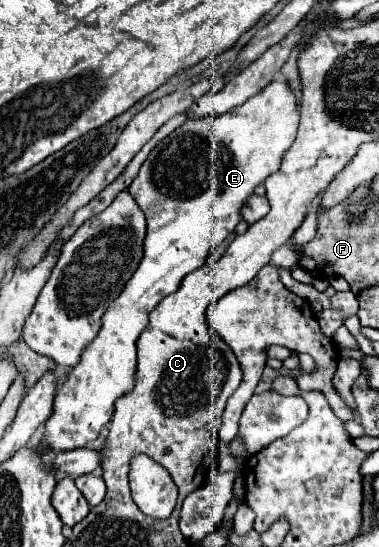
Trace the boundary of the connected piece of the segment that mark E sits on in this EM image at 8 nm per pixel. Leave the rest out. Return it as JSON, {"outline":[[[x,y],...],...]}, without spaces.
{"outline":[[[273,80],[257,96],[249,98],[245,104],[221,114],[207,118],[187,118],[177,130],[163,138],[143,162],[139,174],[129,186],[129,194],[135,198],[139,208],[147,218],[145,254],[135,272],[127,282],[127,288],[111,302],[103,314],[103,326],[97,338],[87,346],[81,362],[69,372],[67,380],[59,384],[53,414],[47,420],[47,430],[43,436],[43,446],[47,450],[75,450],[95,440],[101,428],[111,420],[115,400],[131,392],[135,386],[137,372],[137,352],[135,342],[139,334],[149,324],[151,310],[169,294],[173,294],[181,280],[207,258],[209,250],[219,246],[241,222],[241,208],[255,188],[265,182],[265,178],[275,172],[281,164],[281,156],[291,148],[297,132],[299,112],[295,94],[287,80]]]}

